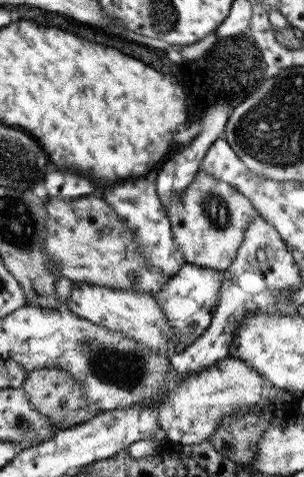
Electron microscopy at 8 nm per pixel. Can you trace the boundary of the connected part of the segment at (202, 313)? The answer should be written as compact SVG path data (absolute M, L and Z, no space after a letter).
M184 264L182 268L170 278L170 282L158 292L157 303L163 310L168 322L176 328L176 336L180 338L176 345L176 354L182 354L190 344L200 338L210 322L212 314L220 300L220 285L222 285L222 274L220 270Z

